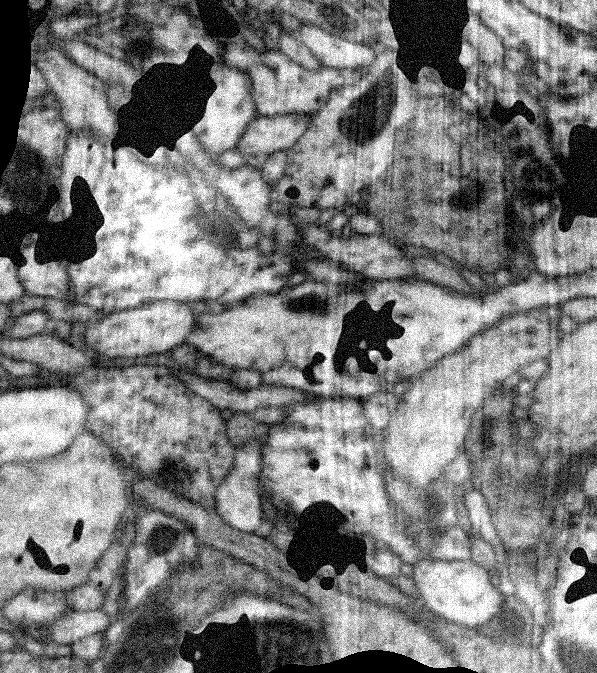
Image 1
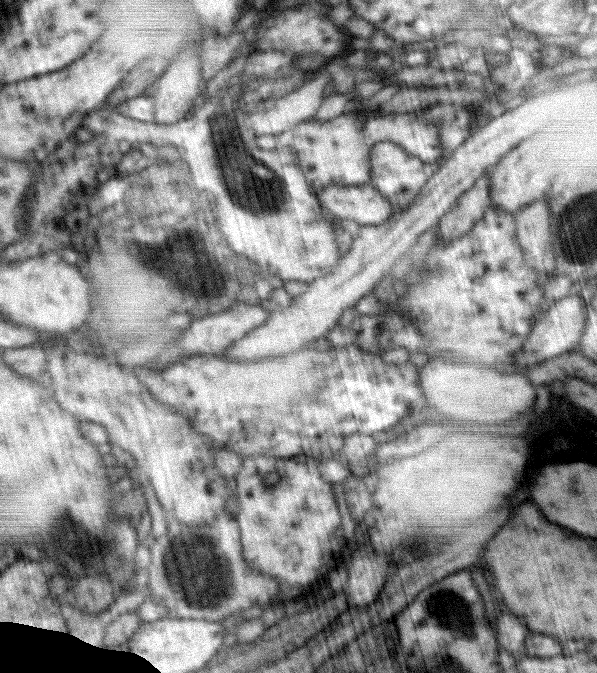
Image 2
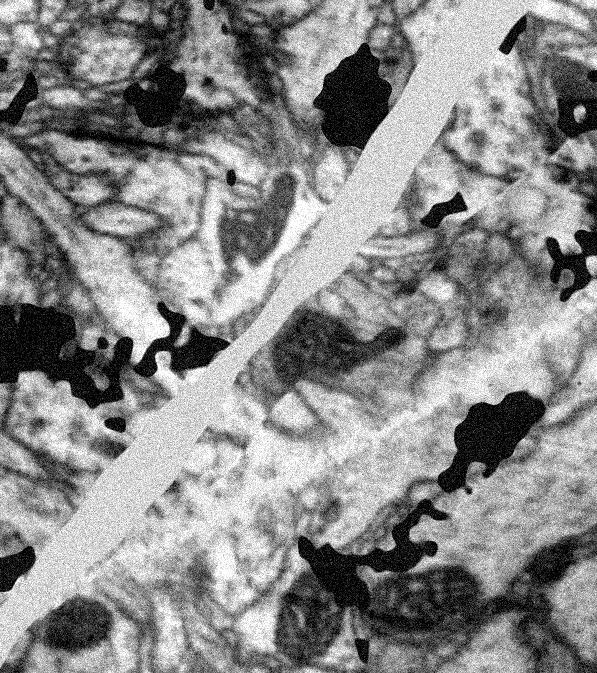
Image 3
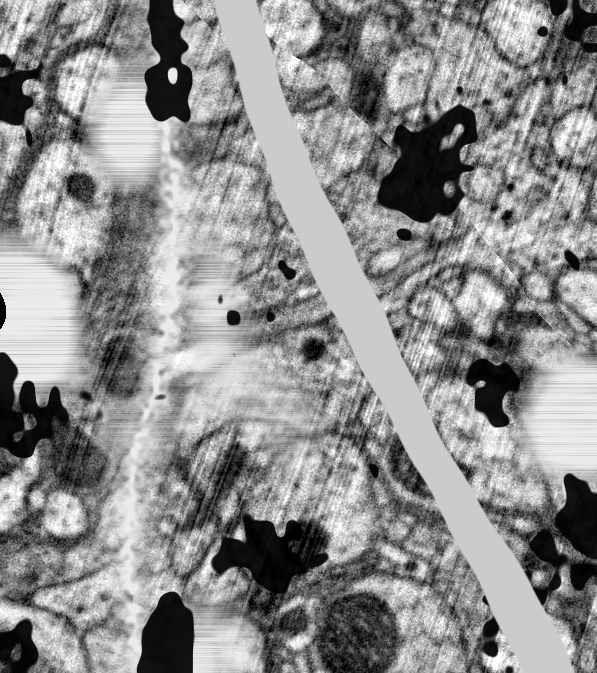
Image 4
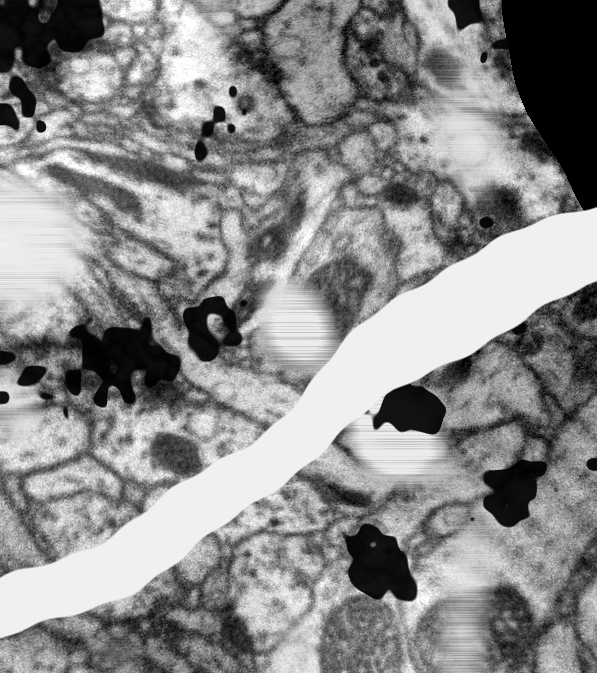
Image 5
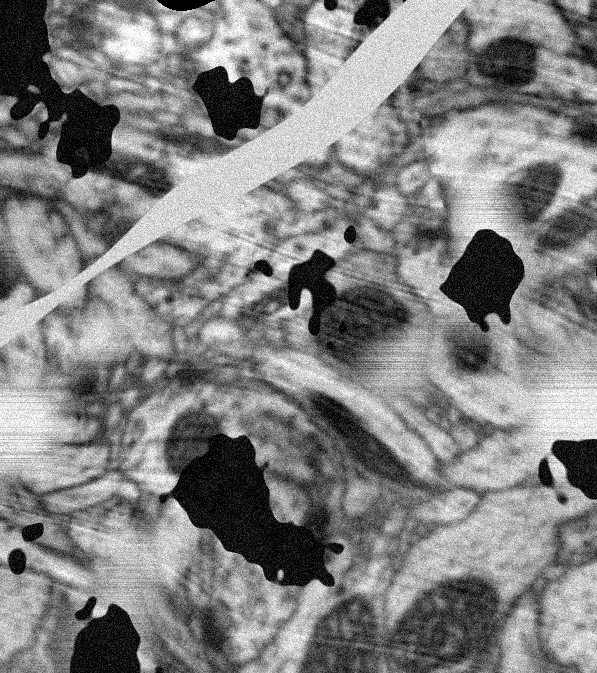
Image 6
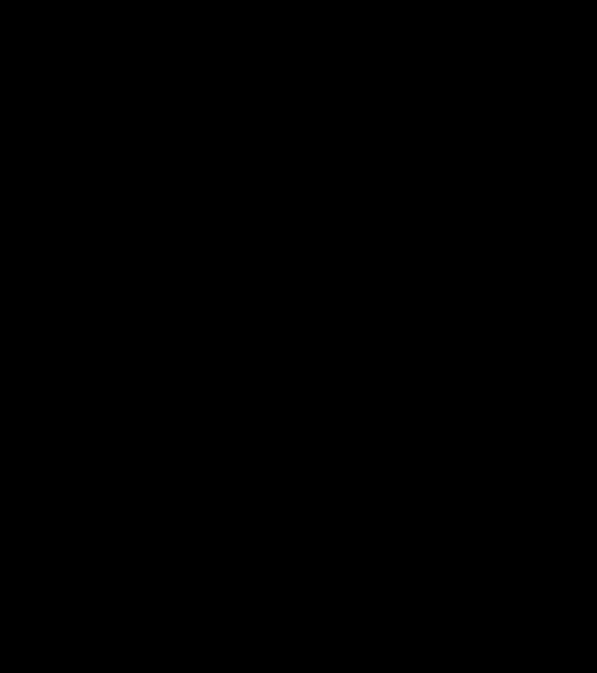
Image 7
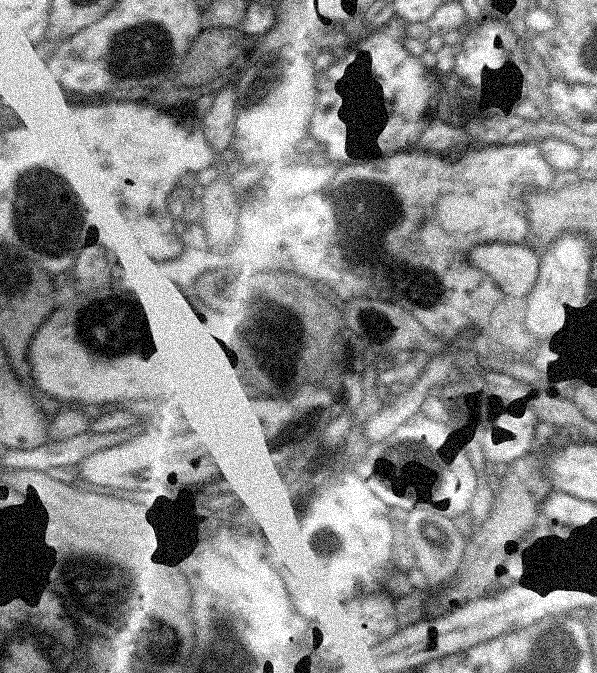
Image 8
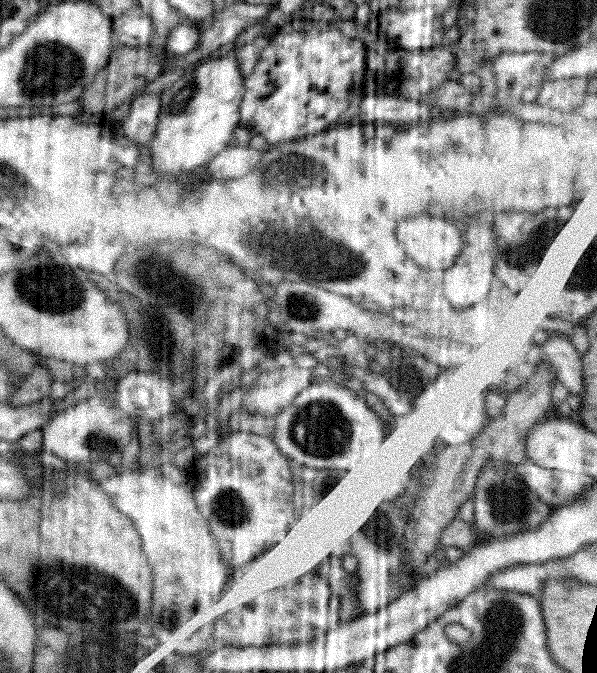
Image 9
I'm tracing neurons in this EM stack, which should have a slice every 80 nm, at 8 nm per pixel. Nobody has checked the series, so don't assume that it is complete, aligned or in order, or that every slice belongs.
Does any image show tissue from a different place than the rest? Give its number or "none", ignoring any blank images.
4

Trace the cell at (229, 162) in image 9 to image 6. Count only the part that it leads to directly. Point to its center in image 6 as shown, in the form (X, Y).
(305, 195)

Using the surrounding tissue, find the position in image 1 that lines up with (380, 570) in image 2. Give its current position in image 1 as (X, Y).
(218, 503)

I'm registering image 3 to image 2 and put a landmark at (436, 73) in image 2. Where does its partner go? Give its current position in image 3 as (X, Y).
(76, 107)

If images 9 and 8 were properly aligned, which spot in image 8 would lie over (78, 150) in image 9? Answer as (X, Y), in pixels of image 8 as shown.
(149, 152)

